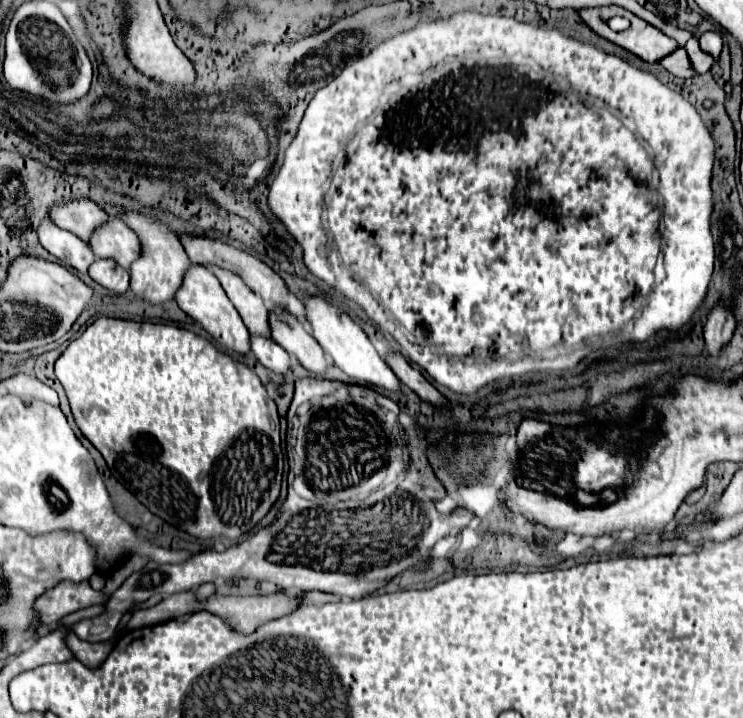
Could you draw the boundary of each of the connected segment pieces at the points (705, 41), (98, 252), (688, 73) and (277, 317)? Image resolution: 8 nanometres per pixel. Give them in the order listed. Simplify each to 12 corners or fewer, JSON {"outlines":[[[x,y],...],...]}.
{"outlines":[[[701,32],[701,48],[719,58],[723,40],[717,32]],[[117,218],[95,230],[97,258],[123,268],[139,256],[137,234]],[[685,48],[659,60],[659,64],[677,78],[697,74],[687,60]],[[269,312],[271,336],[315,376],[327,370],[319,342],[291,316]]]}

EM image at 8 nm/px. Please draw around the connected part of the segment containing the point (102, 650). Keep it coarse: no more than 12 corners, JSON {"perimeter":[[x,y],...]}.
{"perimeter":[[67,632],[73,656],[97,668],[111,652],[113,639],[103,644],[79,640]]}

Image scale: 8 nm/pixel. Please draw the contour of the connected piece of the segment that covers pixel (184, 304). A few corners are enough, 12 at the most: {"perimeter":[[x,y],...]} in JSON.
{"perimeter":[[191,264],[175,300],[227,350],[249,330],[209,268]]}

